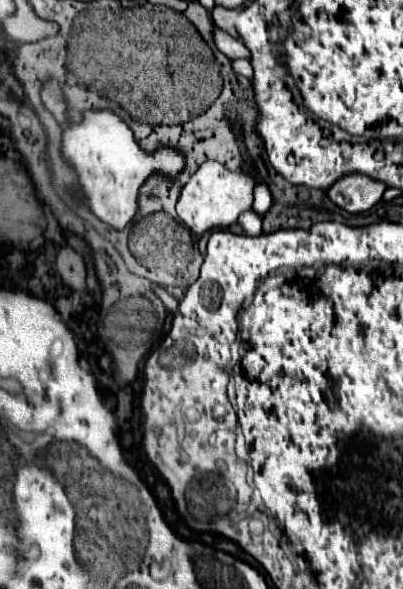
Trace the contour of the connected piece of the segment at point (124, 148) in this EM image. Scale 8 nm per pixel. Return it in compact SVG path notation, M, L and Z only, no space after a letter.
M48 82L42 90L44 106L56 116L56 120L64 126L62 134L62 152L66 160L76 168L80 176L80 188L84 196L88 196L90 210L106 224L116 230L132 224L136 216L138 188L152 174L162 172L170 178L178 178L178 172L184 168L184 156L172 148L162 148L152 154L138 148L132 130L112 112L86 112L80 124L66 122L66 102L56 82Z

